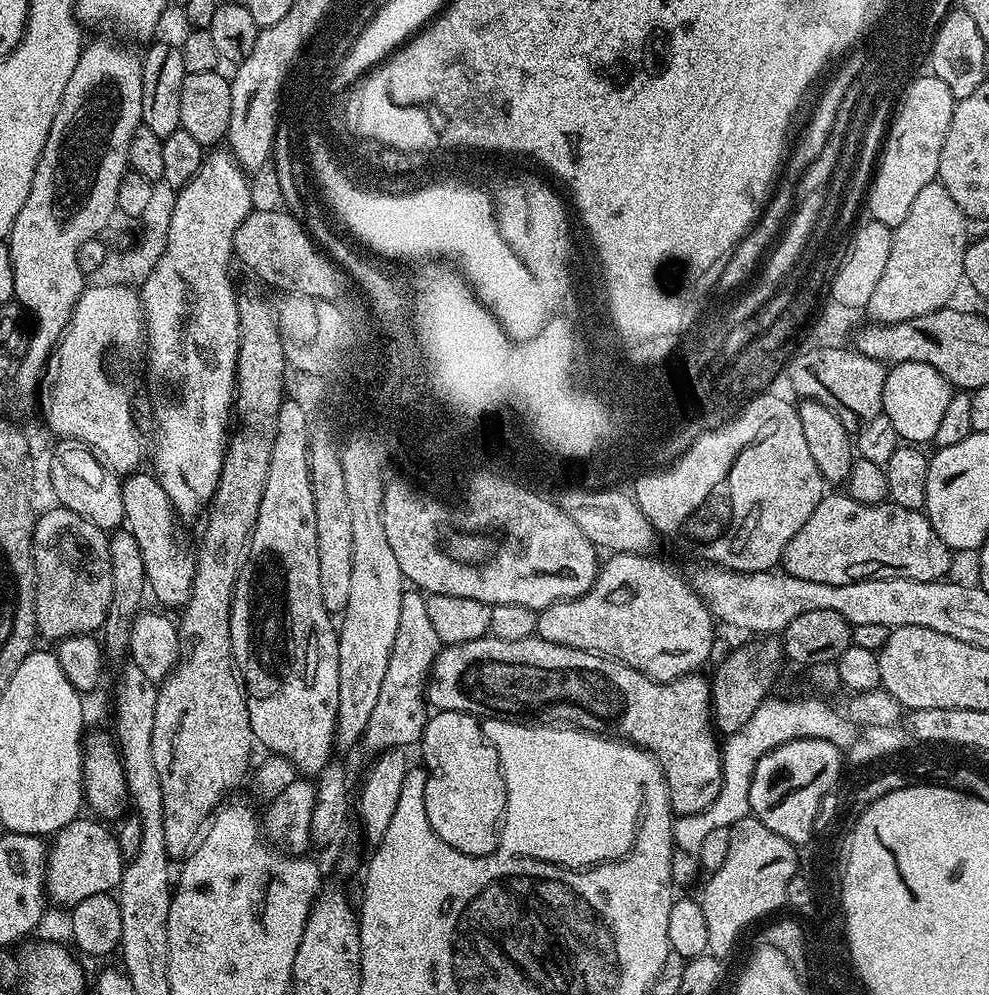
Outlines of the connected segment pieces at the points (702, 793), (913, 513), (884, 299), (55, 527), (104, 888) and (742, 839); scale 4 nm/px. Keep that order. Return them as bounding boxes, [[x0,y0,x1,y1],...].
[[426,634,722,816],[782,494,954,586],[866,182,970,324],[33,506,112,642],[46,819,126,910],[698,815,798,958]]

